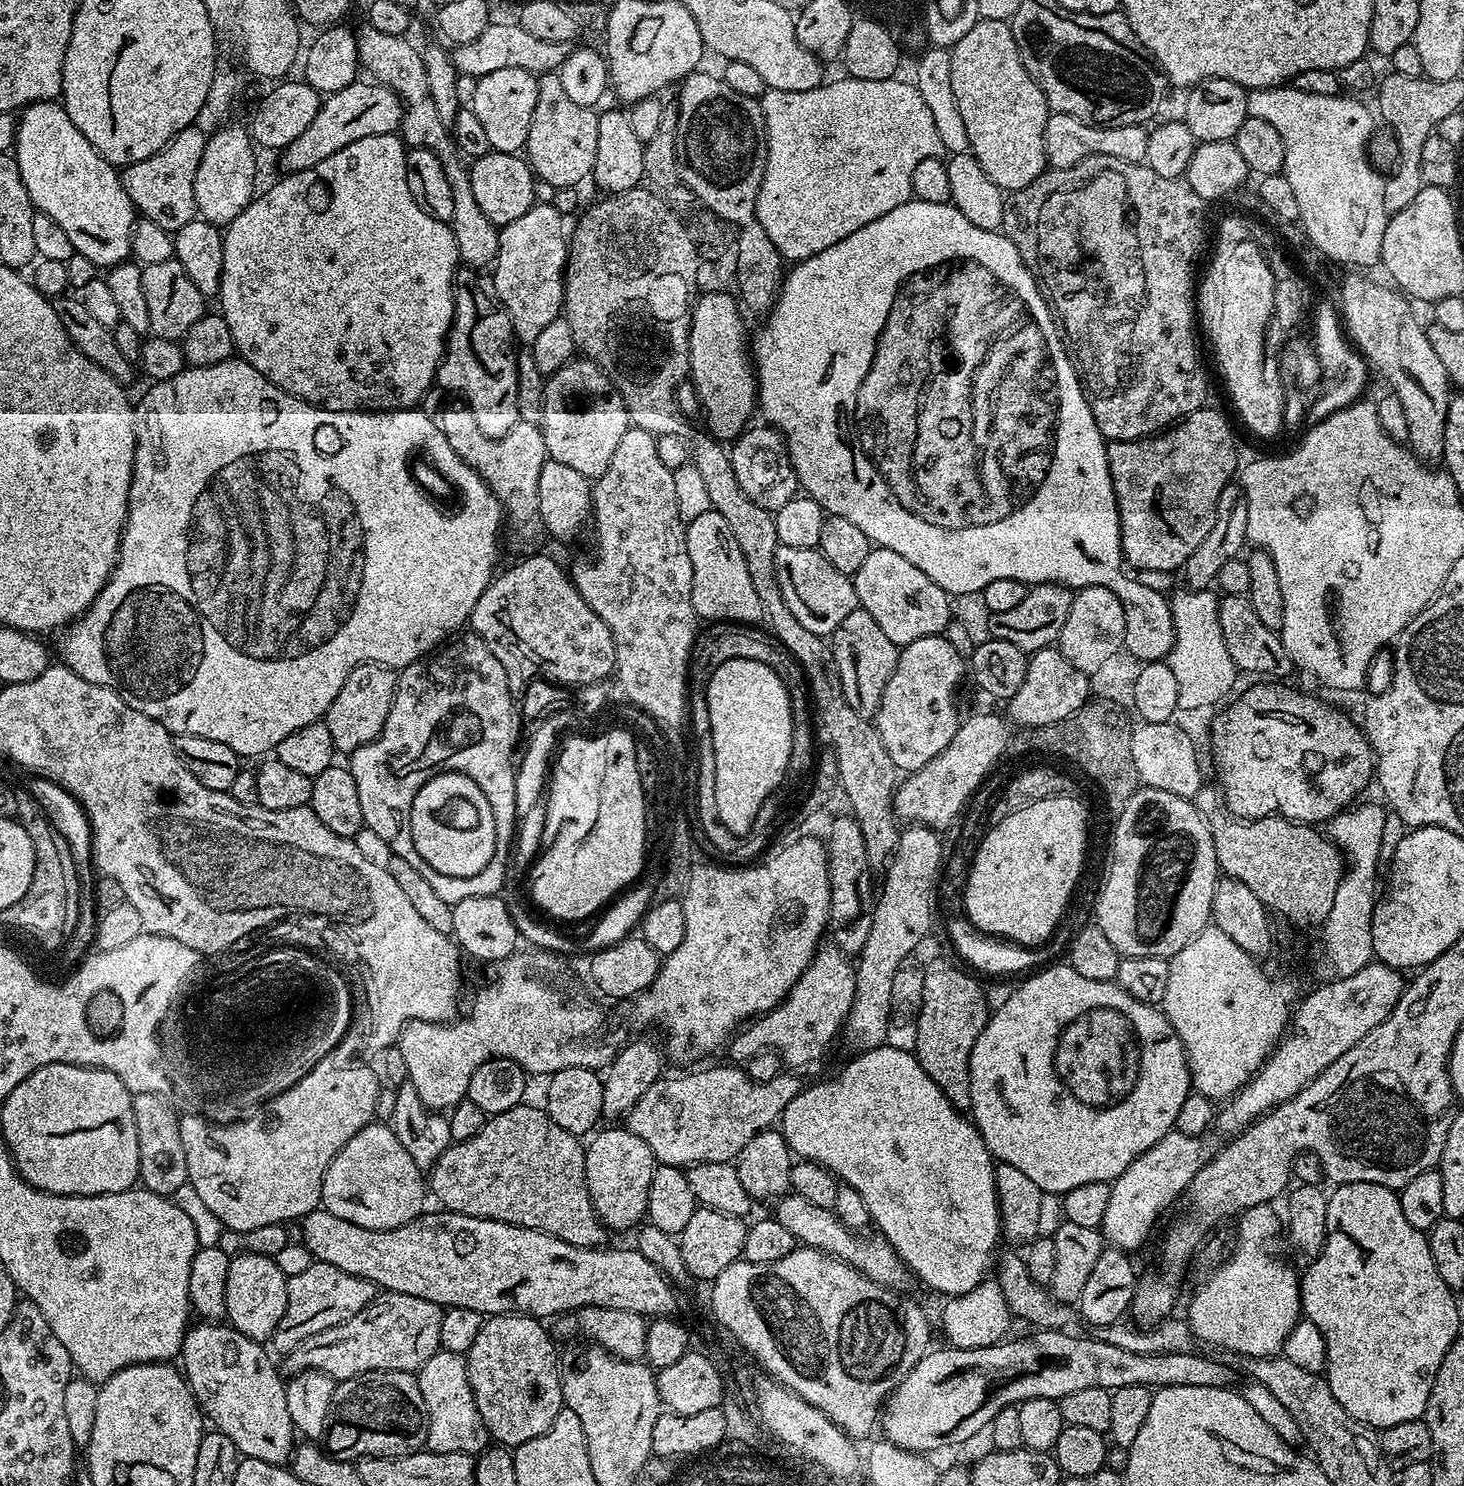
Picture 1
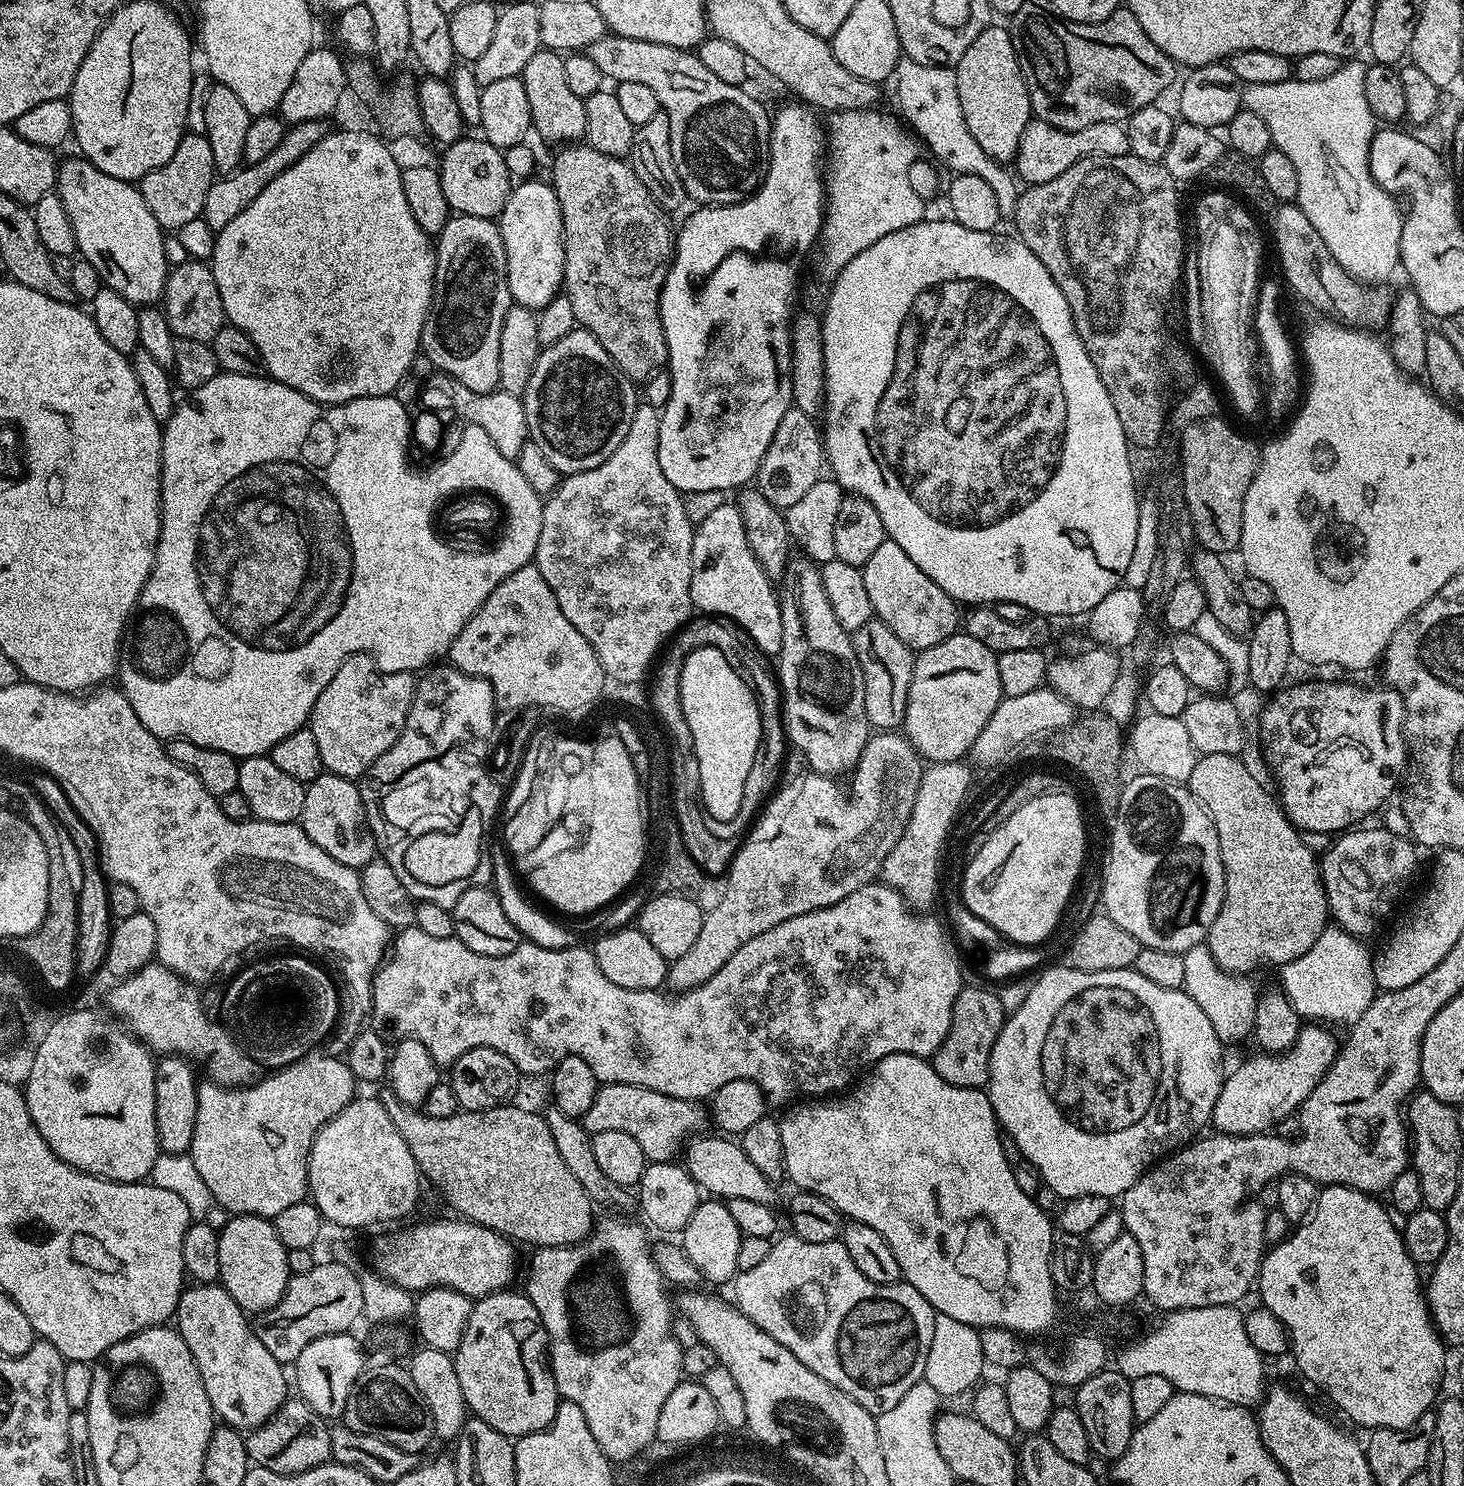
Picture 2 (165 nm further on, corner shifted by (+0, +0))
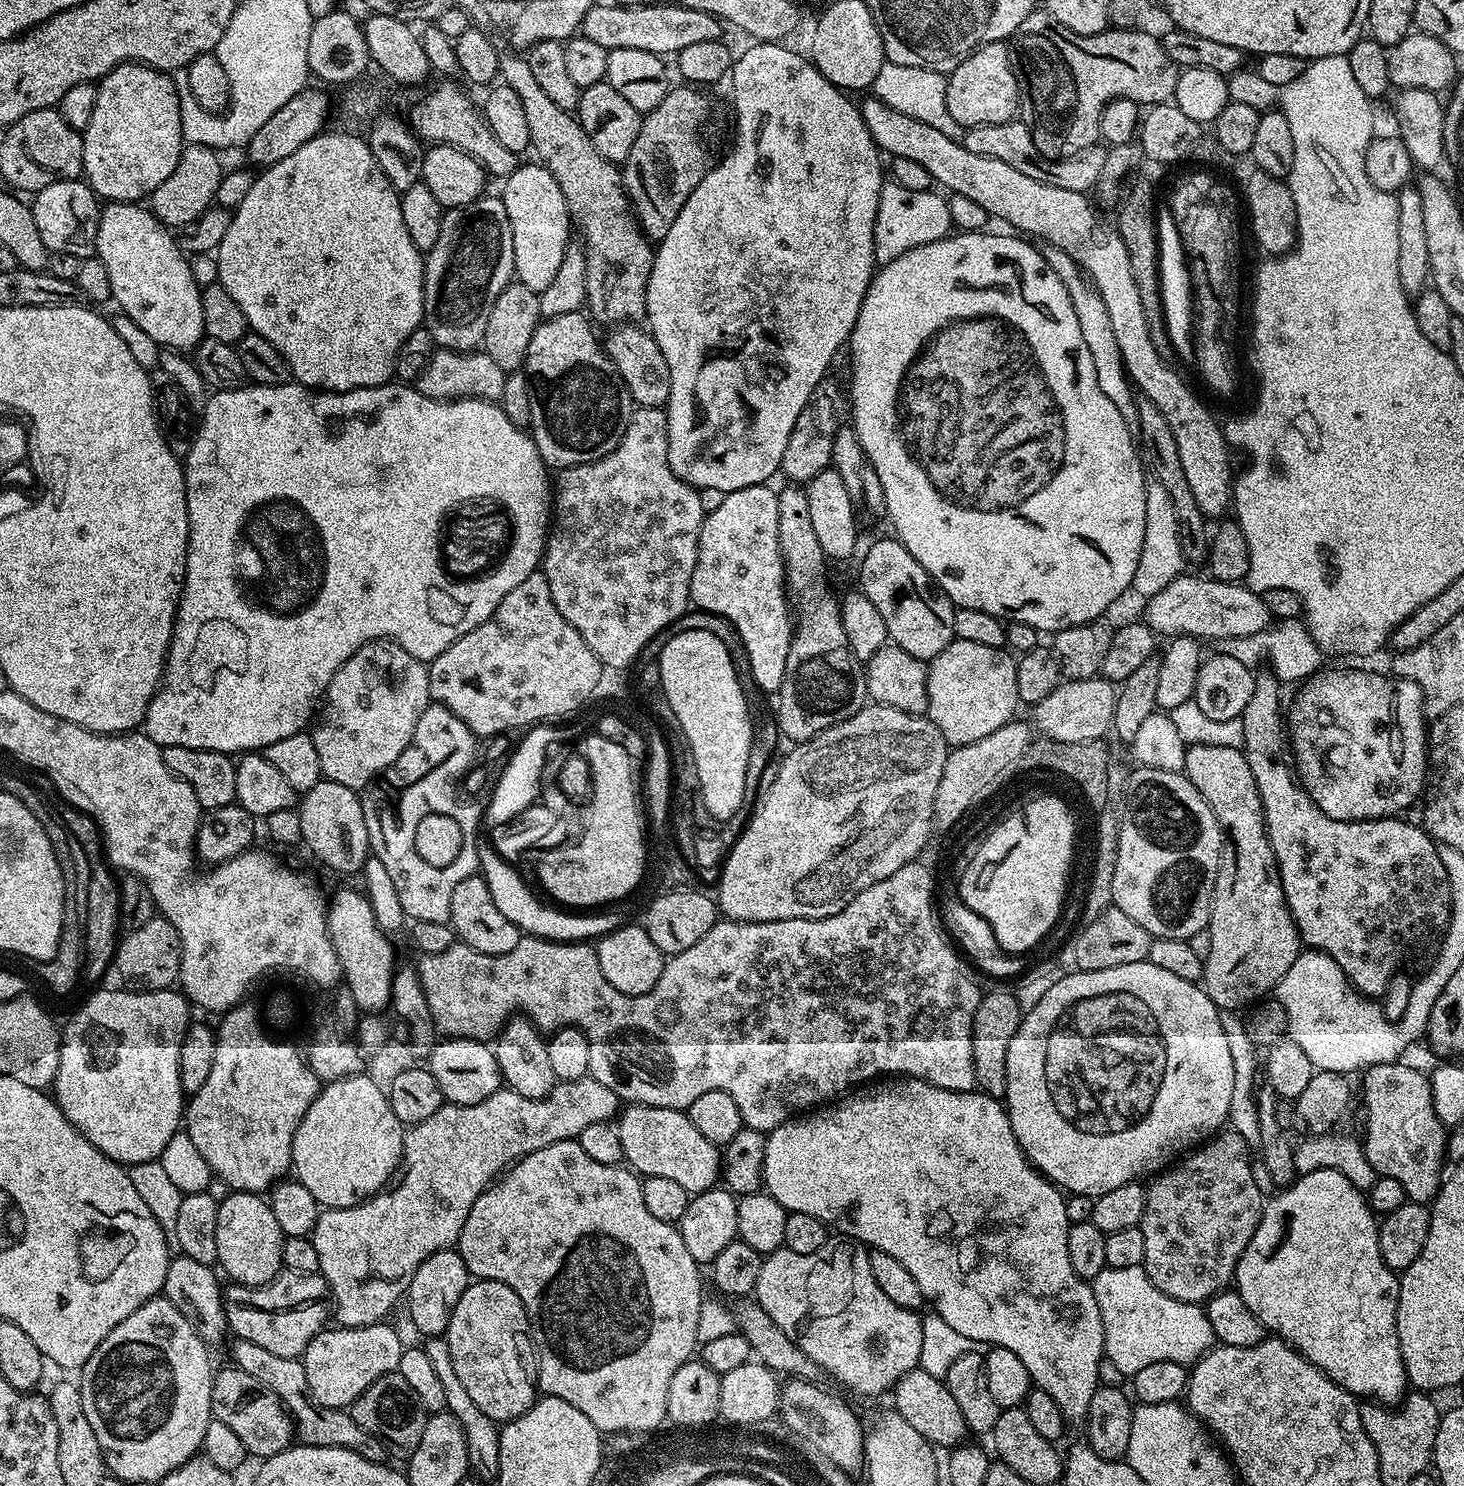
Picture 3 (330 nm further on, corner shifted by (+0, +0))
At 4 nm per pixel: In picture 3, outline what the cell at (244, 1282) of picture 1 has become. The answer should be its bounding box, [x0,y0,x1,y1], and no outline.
[218,1190,285,1288]

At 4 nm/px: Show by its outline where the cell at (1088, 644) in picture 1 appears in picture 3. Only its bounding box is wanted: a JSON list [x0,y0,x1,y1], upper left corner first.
[1143,574,1274,642]

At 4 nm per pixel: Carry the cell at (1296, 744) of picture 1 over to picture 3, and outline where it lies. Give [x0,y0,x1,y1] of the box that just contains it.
[1286,668,1430,820]

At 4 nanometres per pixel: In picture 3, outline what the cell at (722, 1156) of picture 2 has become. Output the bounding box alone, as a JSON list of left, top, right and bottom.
[615,1104,721,1194]

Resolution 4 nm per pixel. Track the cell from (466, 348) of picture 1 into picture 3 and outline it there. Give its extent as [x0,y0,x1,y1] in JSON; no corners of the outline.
[424,194,514,353]

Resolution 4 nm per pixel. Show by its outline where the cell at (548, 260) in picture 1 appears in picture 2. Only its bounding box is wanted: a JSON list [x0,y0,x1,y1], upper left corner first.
[498,179,564,310]

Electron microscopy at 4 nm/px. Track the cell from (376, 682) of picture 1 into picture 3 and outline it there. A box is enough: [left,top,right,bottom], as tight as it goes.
[310,638,429,790]

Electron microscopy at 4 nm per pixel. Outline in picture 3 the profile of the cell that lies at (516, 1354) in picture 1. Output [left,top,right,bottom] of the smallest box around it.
[446,1279,538,1422]

